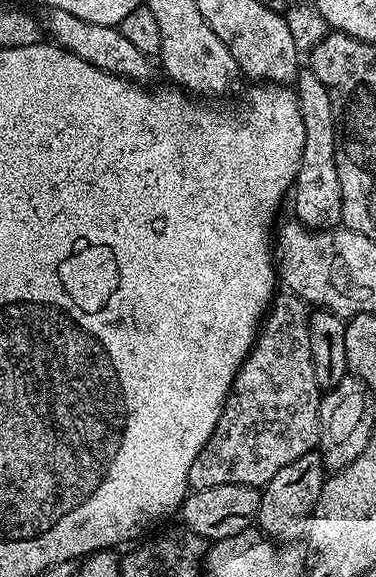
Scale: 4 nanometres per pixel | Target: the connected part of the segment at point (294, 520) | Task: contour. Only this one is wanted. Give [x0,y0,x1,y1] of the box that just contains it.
[256,451,325,543]

